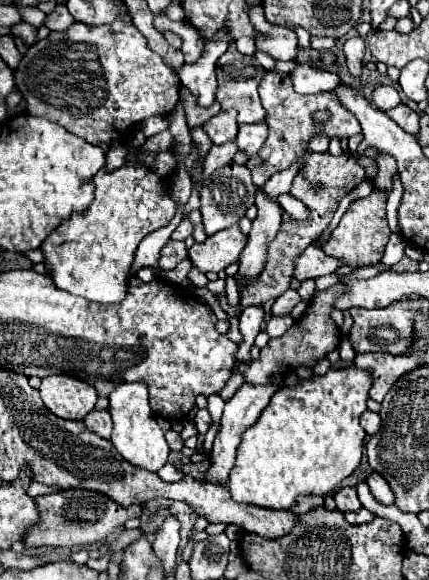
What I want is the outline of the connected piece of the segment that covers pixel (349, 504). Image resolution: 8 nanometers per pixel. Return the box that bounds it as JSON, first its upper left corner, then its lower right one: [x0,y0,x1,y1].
[334,488,362,512]

